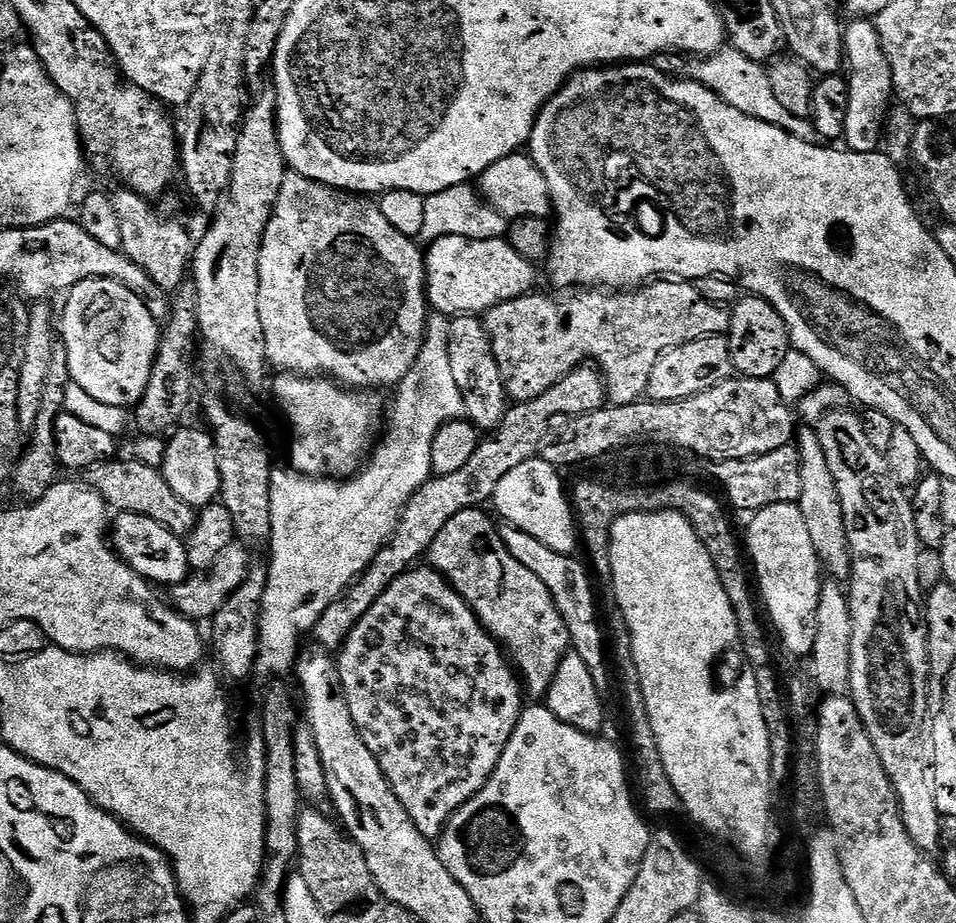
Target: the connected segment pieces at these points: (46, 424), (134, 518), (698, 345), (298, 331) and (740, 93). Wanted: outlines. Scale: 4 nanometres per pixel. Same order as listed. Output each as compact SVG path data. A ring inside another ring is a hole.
M60 350L55 353L52 360L51 375L48 377L45 392L42 394L42 408L41 413L38 414L37 424L27 437L25 450L16 464L14 488L15 491L17 488L25 496L25 501L41 500L58 483L58 477L61 475L59 472L62 472L62 465L56 445L56 420L64 412L65 389L69 383L68 354Z
M121 512L111 525L110 536L120 559L153 585L171 586L188 579L190 569L185 541L170 530L166 530L166 526L154 522L154 518L146 518L142 514Z
M727 335L698 338L670 349L666 354L662 354L662 358L658 358L658 362L654 362L646 396L649 401L661 404L671 400L685 400L731 380L733 376L732 354Z
M289 174L284 177L282 190L276 199L268 230L264 235L264 245L260 251L260 297L258 308L262 314L262 330L268 343L268 358L280 370L288 374L303 374L309 378L322 376L331 378L341 386L352 390L381 390L399 385L408 379L408 373L416 368L416 359L424 349L424 334L429 331L428 316L430 305L426 291L426 275L424 272L425 253L416 245L417 241L406 234L398 234L390 222L386 222L386 214L382 214L379 203L364 194L346 192L343 188L331 188L317 180L306 176Z
M725 46L718 54L701 59L697 64L700 65L694 72L695 79L705 84L714 94L722 97L730 106L762 122L778 126L786 130L789 136L797 136L799 140L815 141L817 139L816 127L812 125L811 119L803 120L790 114L790 110L786 110L782 102L778 102L778 94L774 94L774 86L770 84L770 78L763 63L746 58L746 54L742 54L737 48Z

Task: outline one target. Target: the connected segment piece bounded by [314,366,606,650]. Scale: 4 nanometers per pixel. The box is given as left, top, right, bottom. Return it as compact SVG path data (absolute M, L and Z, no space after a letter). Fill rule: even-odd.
M581 366L575 368L566 378L559 380L546 394L538 394L533 400L522 400L509 407L499 428L491 433L489 440L481 439L477 443L474 455L470 462L462 466L462 470L454 470L454 474L445 476L433 475L412 496L407 507L404 508L399 529L394 539L384 545L379 556L371 568L364 573L362 579L353 584L339 600L334 601L328 609L318 618L314 629L315 643L319 647L329 650L339 650L344 647L344 641L354 630L354 626L378 602L378 598L392 584L398 576L403 576L417 563L419 556L423 557L431 548L434 538L454 514L467 508L478 508L487 505L492 499L494 490L498 490L498 482L514 470L514 466L522 466L522 462L537 459L542 445L545 443L544 435L548 427L559 416L575 418L582 414L590 414L594 410L605 407L606 385L603 375L595 367Z

